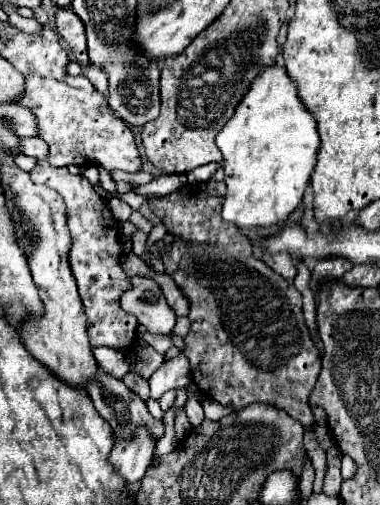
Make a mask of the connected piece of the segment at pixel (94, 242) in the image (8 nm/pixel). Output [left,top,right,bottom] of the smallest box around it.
[31,161,137,349]

